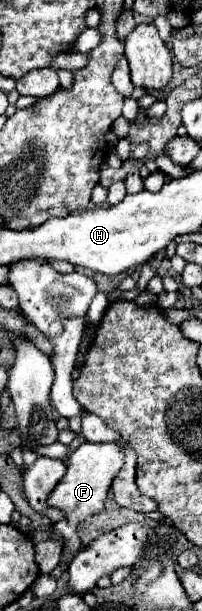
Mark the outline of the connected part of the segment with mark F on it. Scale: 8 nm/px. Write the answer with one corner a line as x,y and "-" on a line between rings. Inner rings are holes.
84,442
74,450
74,454
68,456
66,474
56,484
56,488
48,494
48,506
64,512
64,518
54,524
54,532
58,536
62,536
64,542
66,542
62,560
66,560
68,554
72,558
78,552
78,548
82,546
80,538
76,536
76,528
80,524
78,520
86,520
86,518
102,512
110,484
112,484
114,476
118,474
118,470
122,468
122,464
124,464
124,452
120,450
118,444
112,444
112,442
106,442
106,444

